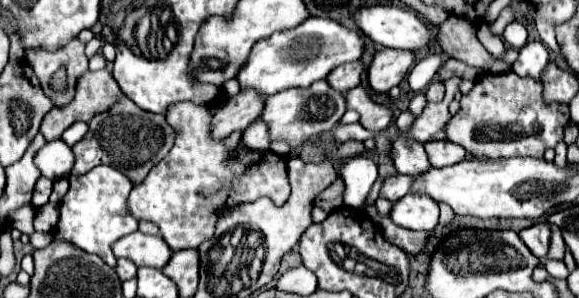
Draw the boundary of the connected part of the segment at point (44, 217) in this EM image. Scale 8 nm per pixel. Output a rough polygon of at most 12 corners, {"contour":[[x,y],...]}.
{"contour":[[46,203],[34,217],[38,233],[52,231],[58,221],[58,205]]}

